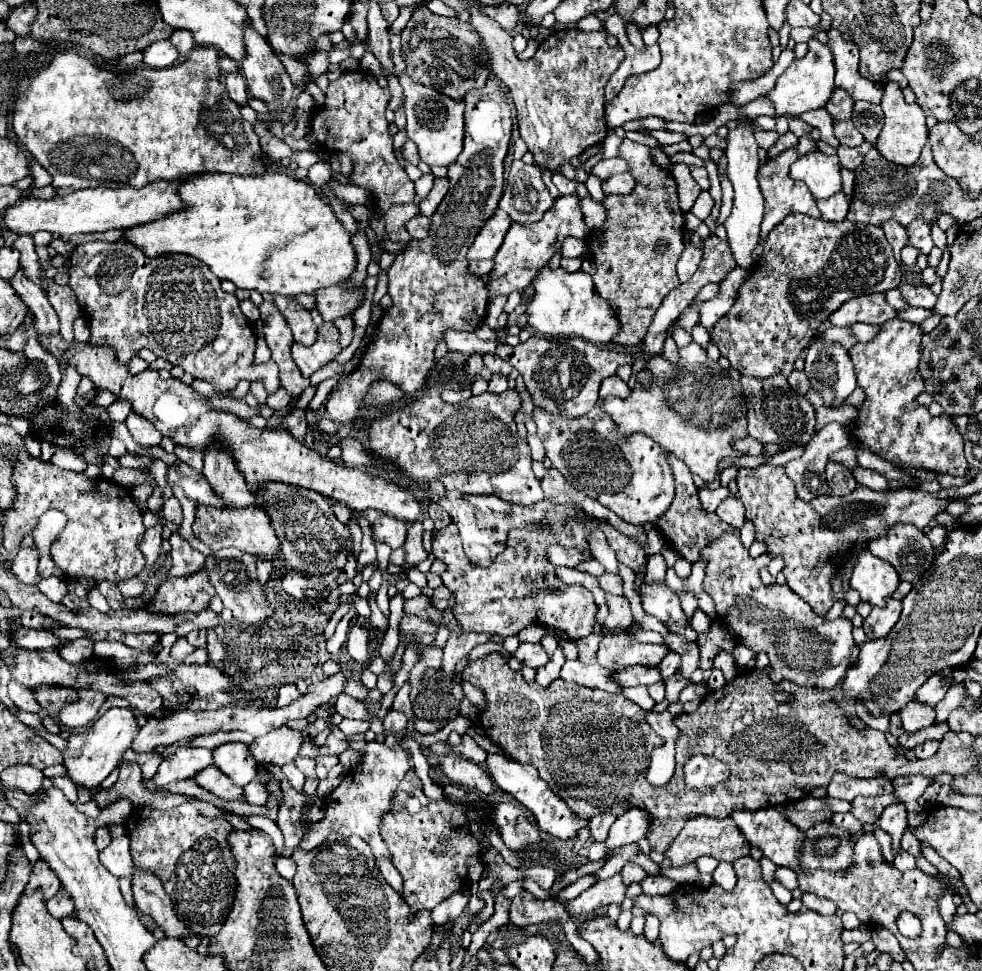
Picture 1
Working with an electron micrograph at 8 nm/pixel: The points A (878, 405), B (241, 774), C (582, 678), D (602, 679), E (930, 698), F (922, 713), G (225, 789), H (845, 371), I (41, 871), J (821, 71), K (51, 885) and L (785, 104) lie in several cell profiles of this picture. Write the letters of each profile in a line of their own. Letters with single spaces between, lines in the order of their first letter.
A
B
C D
E
F
G
H
I K
J L

